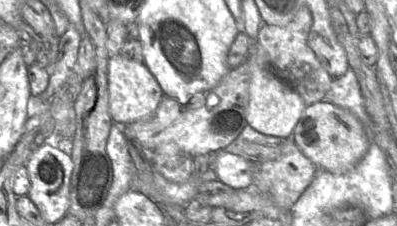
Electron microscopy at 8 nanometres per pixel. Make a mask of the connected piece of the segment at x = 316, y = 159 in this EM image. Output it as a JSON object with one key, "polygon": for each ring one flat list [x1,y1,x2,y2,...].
{"polygon":[[327,100,305,107,291,137,319,170,335,174,343,174,354,168,370,147,367,131,358,117]]}

